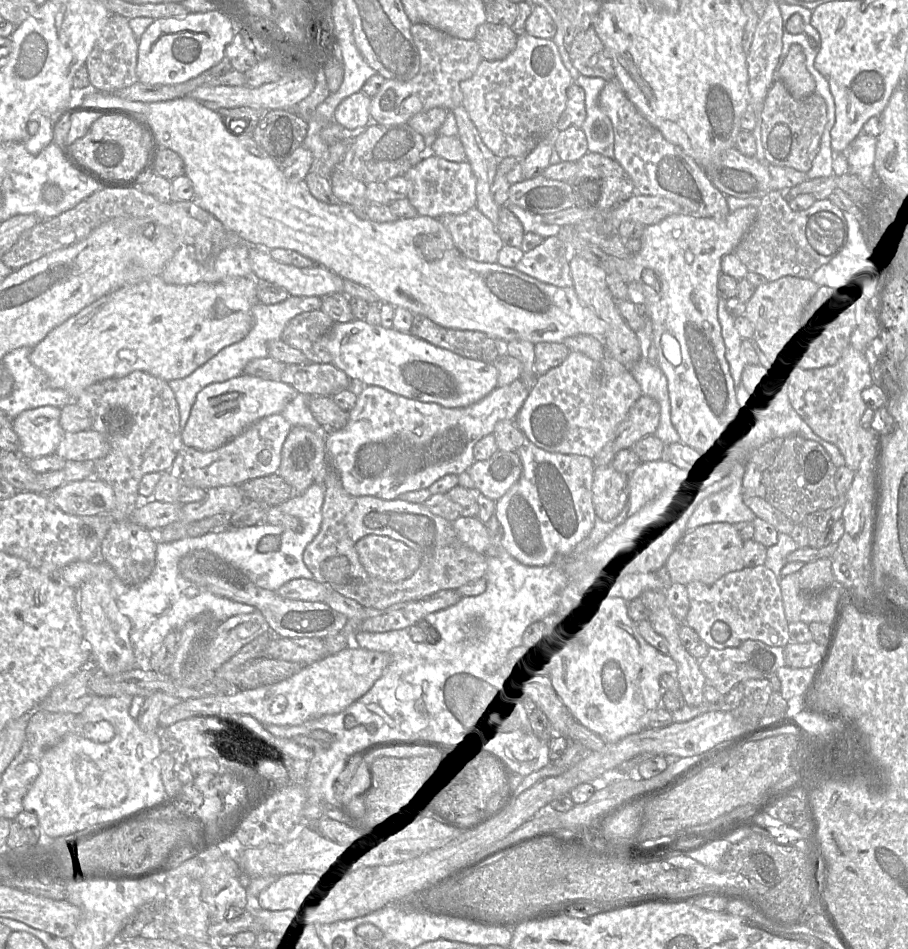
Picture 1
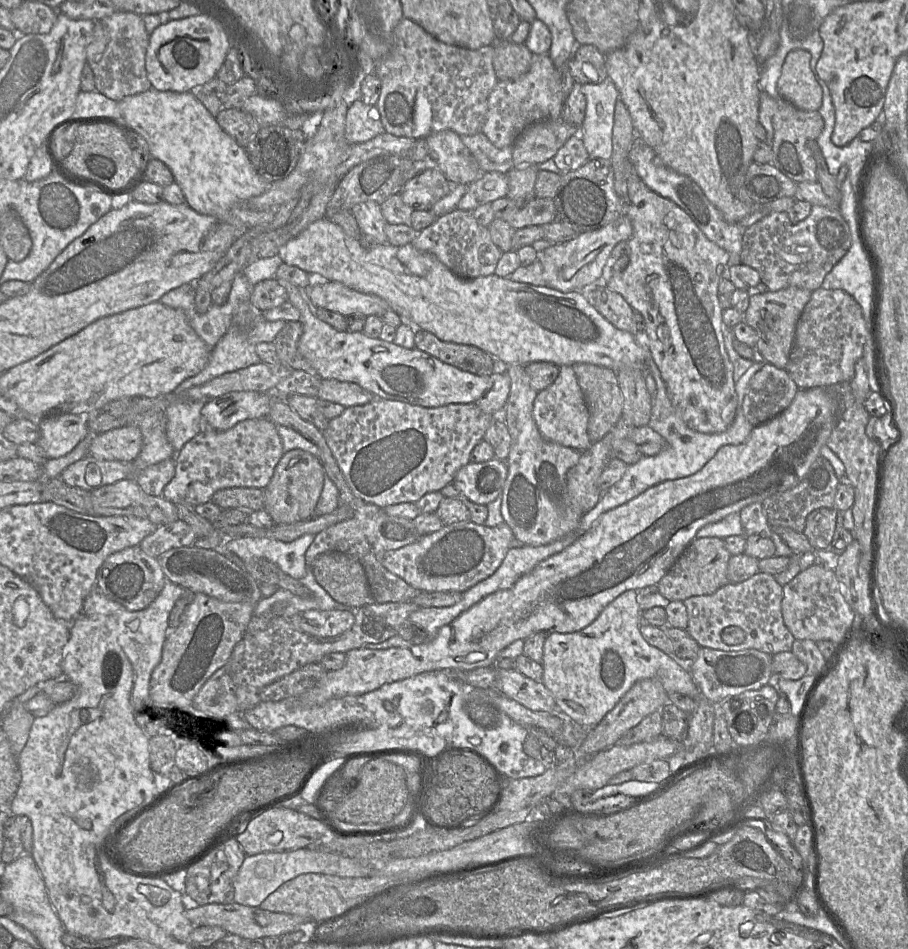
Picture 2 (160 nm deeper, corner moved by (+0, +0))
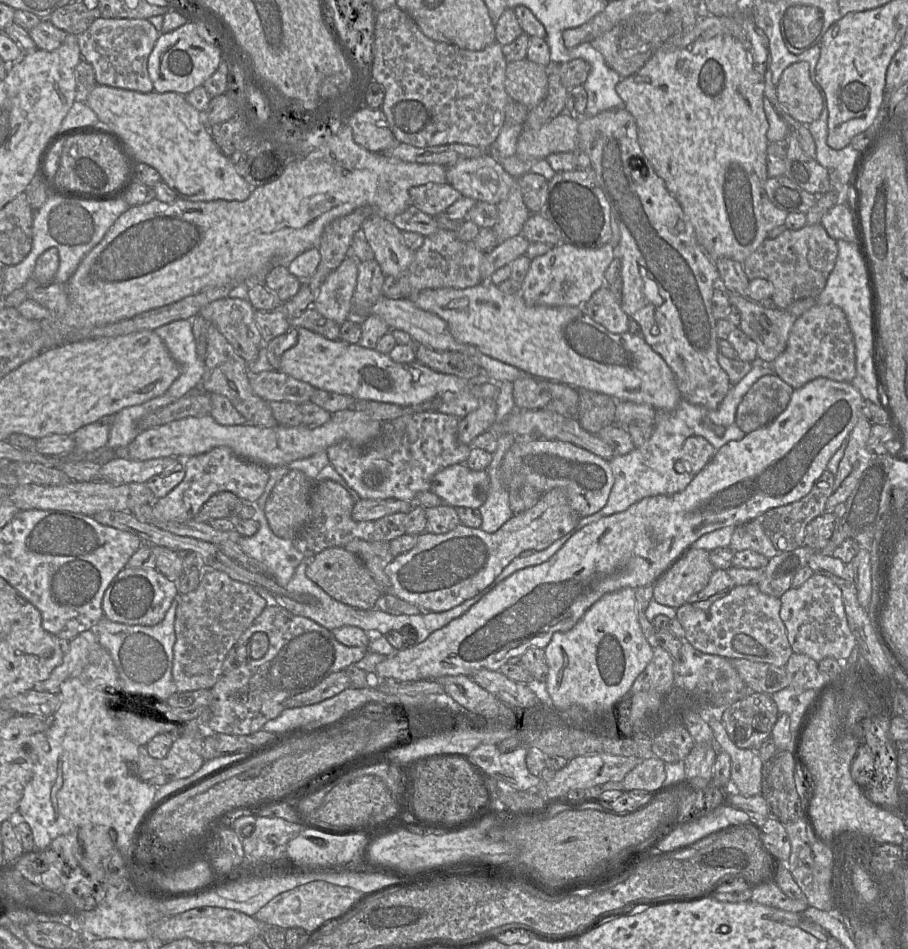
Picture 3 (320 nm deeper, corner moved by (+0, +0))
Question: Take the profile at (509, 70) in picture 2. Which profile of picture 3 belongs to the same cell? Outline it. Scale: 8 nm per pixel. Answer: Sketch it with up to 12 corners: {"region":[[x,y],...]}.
{"region":[[508,62],[511,100],[532,109],[547,96],[548,68]]}

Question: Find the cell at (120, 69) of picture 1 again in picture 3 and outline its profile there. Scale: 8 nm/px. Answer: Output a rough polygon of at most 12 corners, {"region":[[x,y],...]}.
{"region":[[100,17],[78,35],[98,85],[150,93],[159,35]]}

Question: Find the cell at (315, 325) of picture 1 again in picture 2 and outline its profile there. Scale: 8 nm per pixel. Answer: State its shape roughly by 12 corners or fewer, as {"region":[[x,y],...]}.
{"region":[[287,322],[272,343],[281,364],[316,375],[298,351],[303,326]]}

